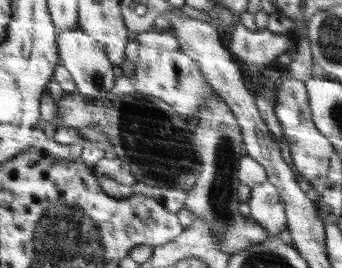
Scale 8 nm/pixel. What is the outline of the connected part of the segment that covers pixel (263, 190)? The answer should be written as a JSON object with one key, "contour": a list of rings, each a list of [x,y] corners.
{"contour":[[[268,180],[253,188],[246,203],[250,208],[250,217],[267,229],[268,238],[277,237],[281,230],[287,229],[283,200],[276,186]]]}

